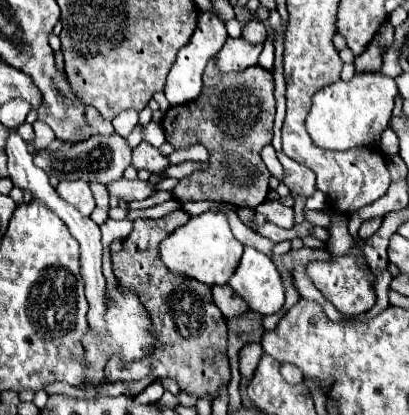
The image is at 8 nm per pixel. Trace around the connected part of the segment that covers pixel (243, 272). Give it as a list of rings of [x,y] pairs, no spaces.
[[[245,248],[229,286],[247,302],[249,310],[263,316],[279,312],[285,302],[285,288],[275,264],[255,248]]]

